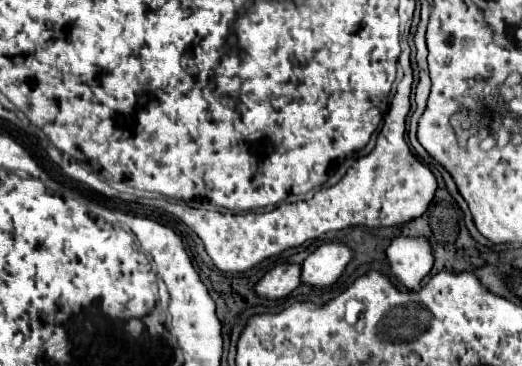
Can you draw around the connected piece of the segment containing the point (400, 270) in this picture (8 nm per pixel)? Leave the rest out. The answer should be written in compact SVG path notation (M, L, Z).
M399 236L387 248L387 264L407 290L417 290L433 266L431 246L425 238Z

